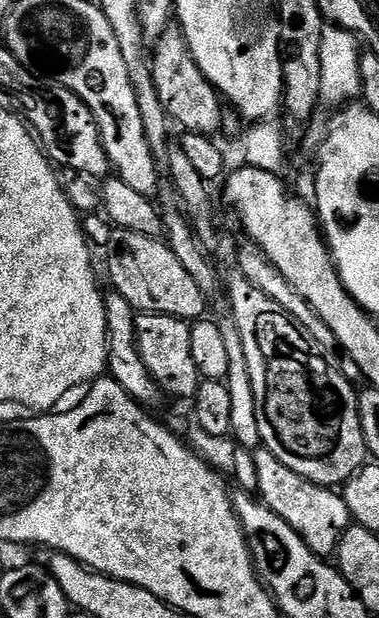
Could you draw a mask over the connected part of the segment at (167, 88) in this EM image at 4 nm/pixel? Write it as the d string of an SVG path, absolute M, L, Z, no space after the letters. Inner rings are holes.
M168 27L154 42L155 58L149 61L151 78L157 91L157 99L165 110L168 118L180 125L183 131L204 135L215 135L219 129L220 98L215 89L207 82L205 75L197 67L187 50L187 43L178 28Z

